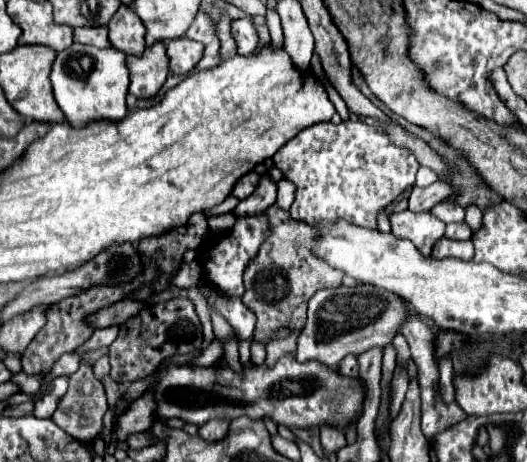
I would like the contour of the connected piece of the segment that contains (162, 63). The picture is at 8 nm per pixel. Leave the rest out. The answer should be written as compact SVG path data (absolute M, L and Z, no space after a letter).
M166 42L148 46L142 56L126 56L130 70L130 94L136 98L154 96L168 78L168 56Z

